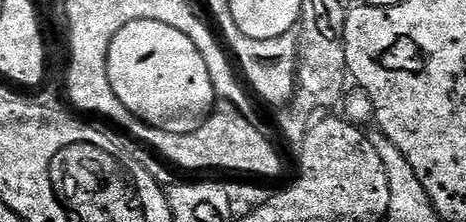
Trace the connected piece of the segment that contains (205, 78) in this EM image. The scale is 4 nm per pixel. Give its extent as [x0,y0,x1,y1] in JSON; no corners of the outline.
[108,21,216,133]

